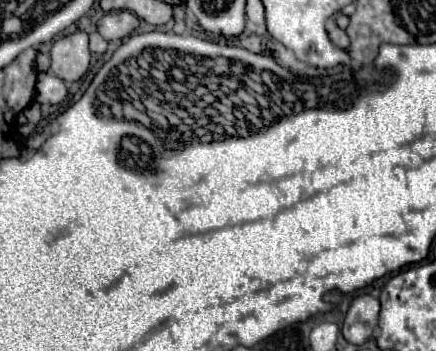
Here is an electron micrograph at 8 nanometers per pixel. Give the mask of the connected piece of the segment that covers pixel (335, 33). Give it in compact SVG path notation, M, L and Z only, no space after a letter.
M333 26L331 30L329 30L329 38L331 38L331 42L337 46L337 48L347 48L349 46L349 38L347 38L347 34L345 34L345 30L341 30L339 26Z

